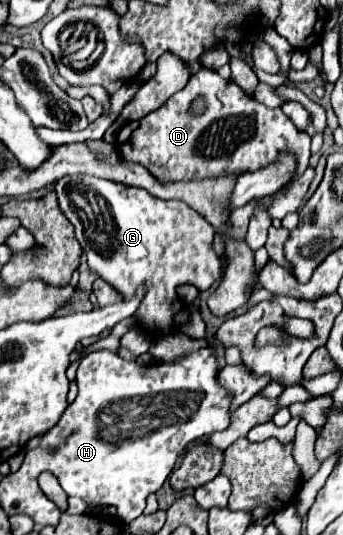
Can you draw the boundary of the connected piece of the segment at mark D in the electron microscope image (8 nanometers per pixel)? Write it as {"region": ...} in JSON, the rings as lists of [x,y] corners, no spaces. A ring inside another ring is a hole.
{"region":[[[202,68],[162,108],[128,122],[116,136],[116,148],[122,156],[142,156],[142,164],[160,182],[178,182],[216,178],[238,170],[260,170],[272,164],[284,150],[296,154],[298,174],[302,174],[310,158],[310,136],[300,134],[280,108],[266,108],[232,80],[224,80],[214,70]],[[196,98],[202,98],[206,104],[202,114],[190,112]]]}

